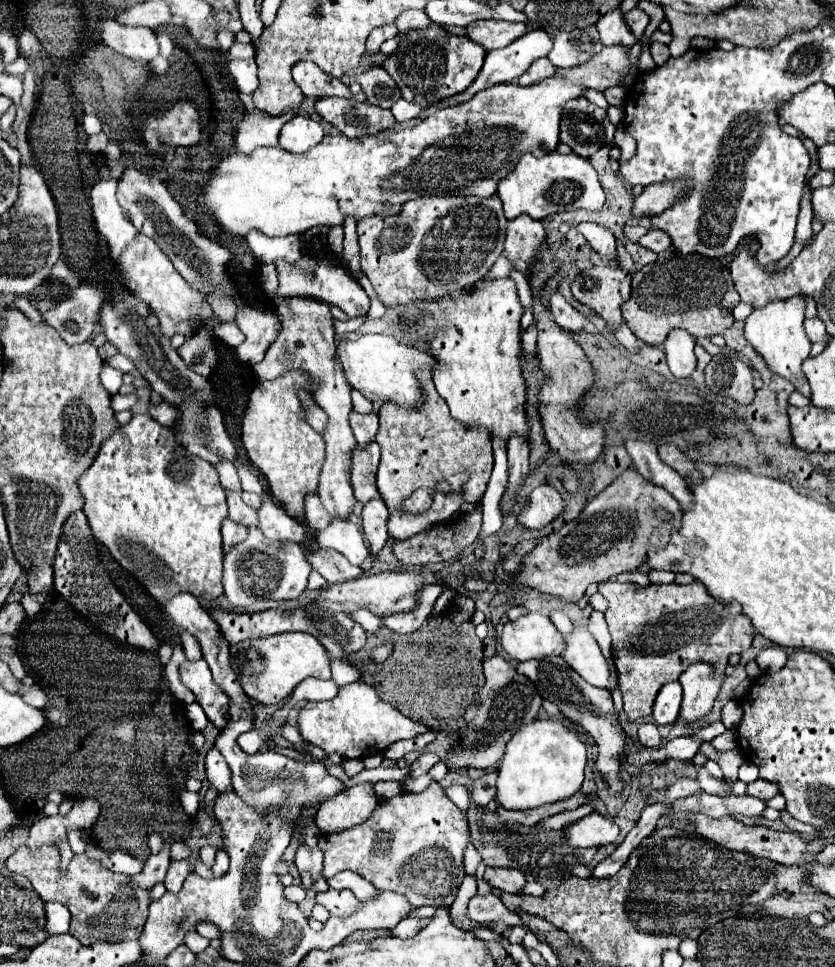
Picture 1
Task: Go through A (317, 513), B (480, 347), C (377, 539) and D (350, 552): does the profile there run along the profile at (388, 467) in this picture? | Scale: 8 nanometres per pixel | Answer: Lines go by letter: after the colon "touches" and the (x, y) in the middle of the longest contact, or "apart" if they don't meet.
A: apart
B: touches (451, 414)
C: touches (388, 512)
D: apart

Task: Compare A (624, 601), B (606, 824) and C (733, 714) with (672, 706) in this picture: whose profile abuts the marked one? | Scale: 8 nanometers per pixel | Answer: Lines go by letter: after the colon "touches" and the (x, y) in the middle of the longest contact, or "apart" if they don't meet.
A: touches (657, 694)
B: apart
C: apart

